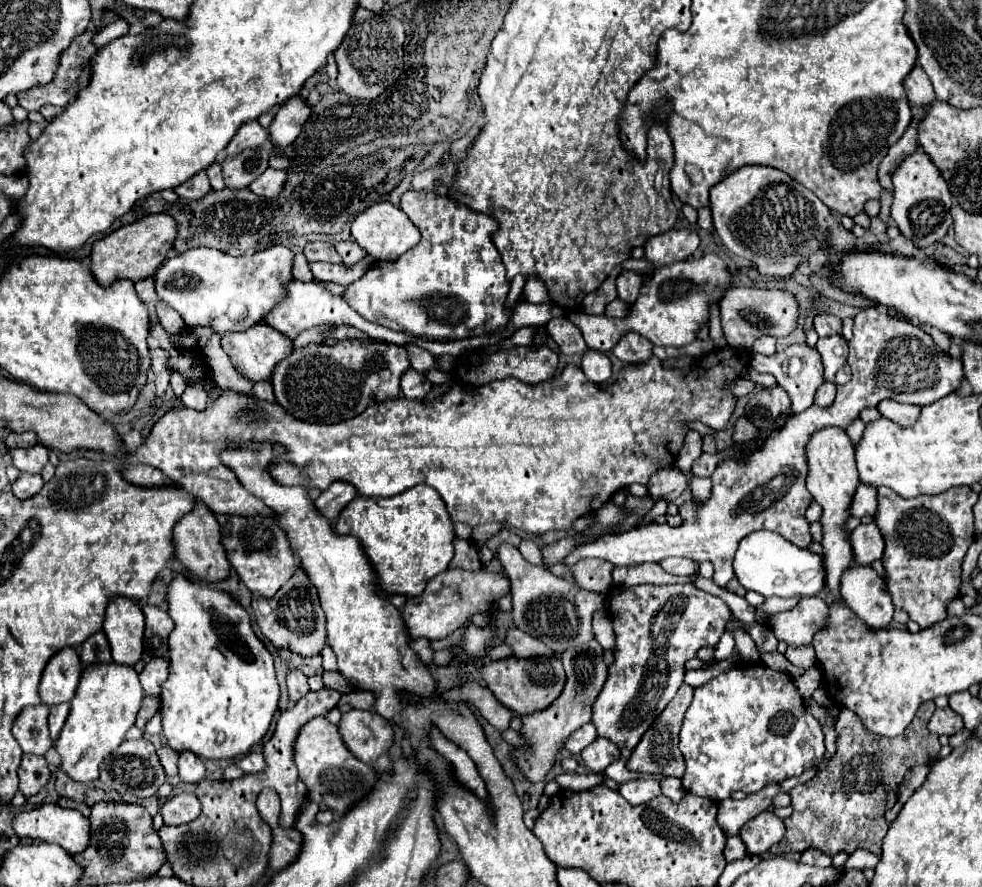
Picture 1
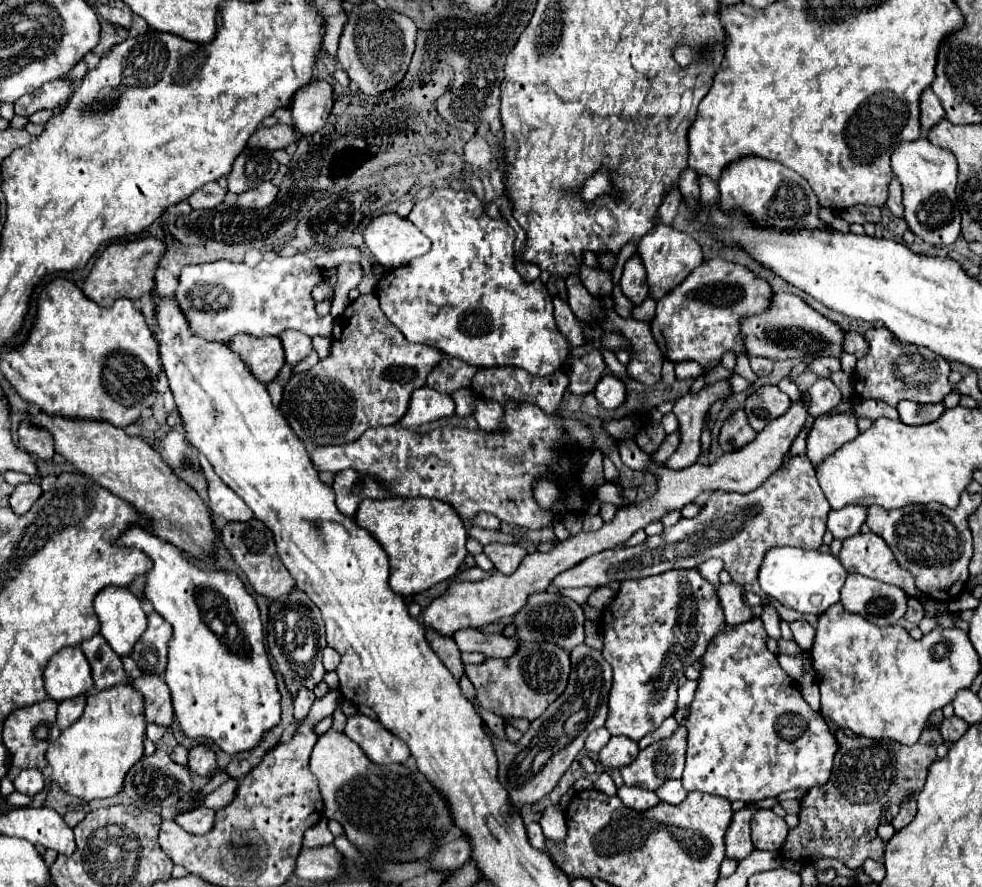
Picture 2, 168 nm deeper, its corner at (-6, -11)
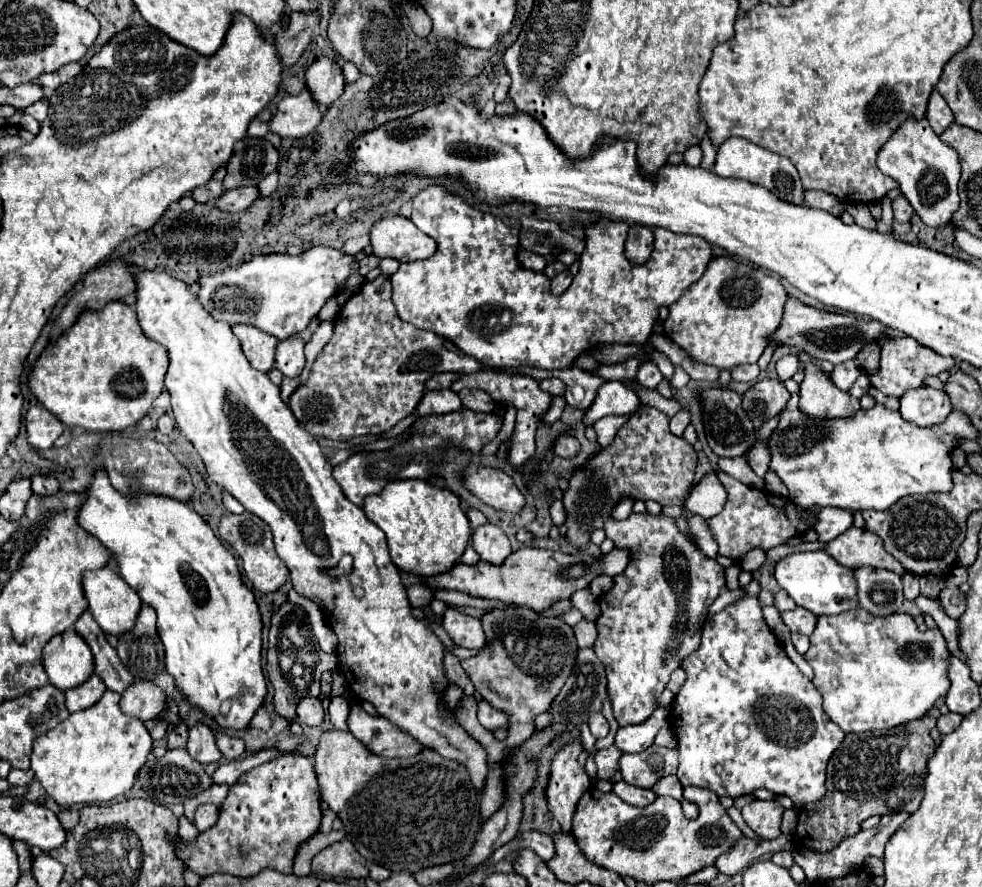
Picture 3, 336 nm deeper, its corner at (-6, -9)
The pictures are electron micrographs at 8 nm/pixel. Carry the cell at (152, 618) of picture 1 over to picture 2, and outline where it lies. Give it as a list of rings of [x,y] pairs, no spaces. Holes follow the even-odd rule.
[[[152,612],[148,616],[148,628],[140,636],[140,642],[136,642],[130,652],[130,658],[138,664],[142,674],[156,674],[156,676],[164,674],[170,636],[172,628],[166,624],[166,620],[158,612]]]

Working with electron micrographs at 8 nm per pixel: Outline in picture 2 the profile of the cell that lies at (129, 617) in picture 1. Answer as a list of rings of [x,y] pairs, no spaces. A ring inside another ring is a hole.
[[[108,586],[94,598],[94,612],[100,620],[100,634],[118,656],[128,656],[134,642],[146,630],[142,600],[128,588]]]

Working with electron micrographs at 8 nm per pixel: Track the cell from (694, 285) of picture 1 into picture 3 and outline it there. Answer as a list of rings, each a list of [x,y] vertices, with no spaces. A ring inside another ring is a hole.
[[[728,256],[712,258],[702,278],[684,290],[680,300],[668,308],[670,314],[664,320],[664,336],[676,342],[690,358],[696,358],[696,362],[710,364],[720,370],[732,370],[740,364],[756,364],[768,346],[768,336],[780,324],[786,298],[788,294],[778,278],[758,268],[748,268]]]

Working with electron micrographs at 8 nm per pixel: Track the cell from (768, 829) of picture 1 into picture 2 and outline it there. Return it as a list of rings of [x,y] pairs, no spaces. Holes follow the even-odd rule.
[[[756,810],[752,816],[752,842],[758,850],[778,852],[786,840],[788,824],[772,810]]]

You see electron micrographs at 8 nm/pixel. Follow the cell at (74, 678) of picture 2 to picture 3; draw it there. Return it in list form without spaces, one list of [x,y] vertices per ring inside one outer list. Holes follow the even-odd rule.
[[[66,630],[64,634],[54,636],[44,646],[42,664],[50,684],[62,692],[80,686],[94,672],[92,652],[76,630]]]

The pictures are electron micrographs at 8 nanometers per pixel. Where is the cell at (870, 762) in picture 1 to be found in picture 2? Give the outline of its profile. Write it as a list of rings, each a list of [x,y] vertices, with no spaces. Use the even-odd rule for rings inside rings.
[[[942,710],[932,712],[930,724],[926,724],[920,740],[912,746],[900,746],[894,740],[862,738],[844,728],[838,730],[840,748],[834,756],[830,780],[822,788],[808,790],[802,798],[800,824],[788,832],[782,850],[784,858],[798,862],[836,858],[848,868],[860,868],[866,858],[882,860],[884,844],[876,828],[890,822],[908,796],[916,796],[922,790],[928,766],[936,760],[936,748],[944,742],[938,730],[942,720]]]

